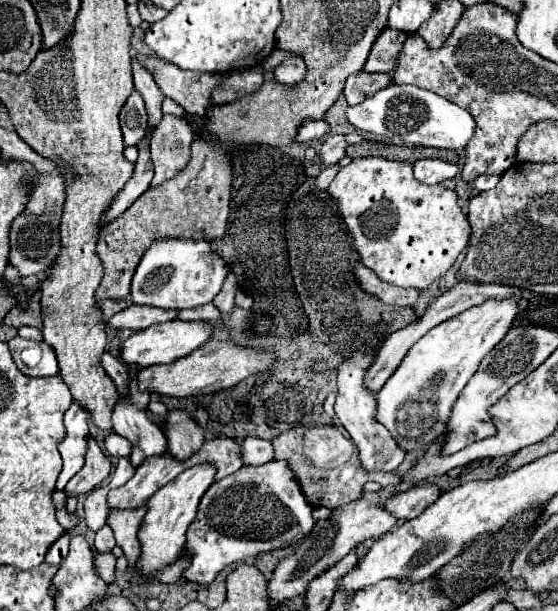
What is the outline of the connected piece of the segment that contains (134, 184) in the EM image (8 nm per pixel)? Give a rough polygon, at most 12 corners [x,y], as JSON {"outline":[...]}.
{"outline":[[150,139],[138,143],[134,175],[114,197],[100,225],[118,219],[150,187]]}

